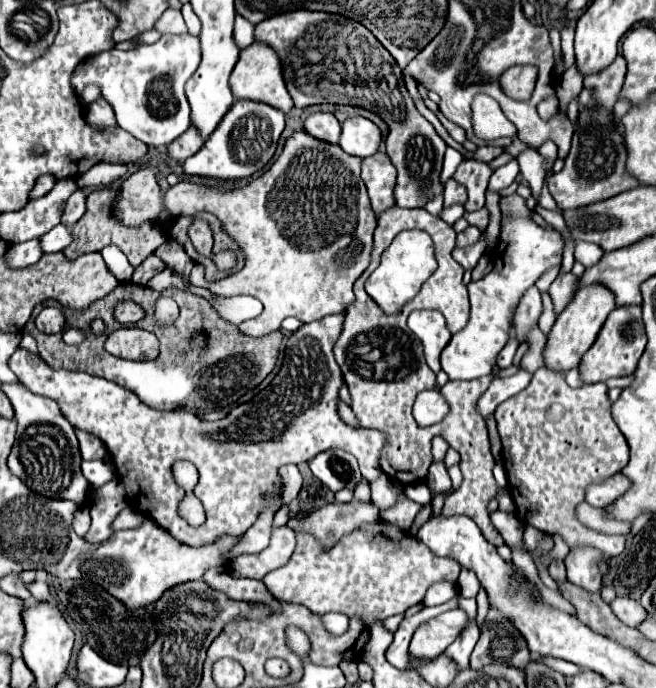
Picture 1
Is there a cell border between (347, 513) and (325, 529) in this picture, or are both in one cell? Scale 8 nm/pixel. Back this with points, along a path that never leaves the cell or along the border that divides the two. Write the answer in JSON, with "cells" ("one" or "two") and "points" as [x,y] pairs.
{"cells":"one","points":[[335,522]]}

